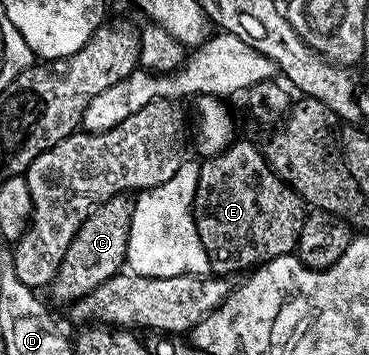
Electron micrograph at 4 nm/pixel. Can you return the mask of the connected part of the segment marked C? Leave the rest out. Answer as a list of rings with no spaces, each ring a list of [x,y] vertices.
[[[120,193],[91,210],[87,220],[77,229],[69,249],[65,249],[65,257],[61,257],[61,265],[49,284],[49,292],[57,302],[70,305],[124,270],[134,208],[134,202]]]

